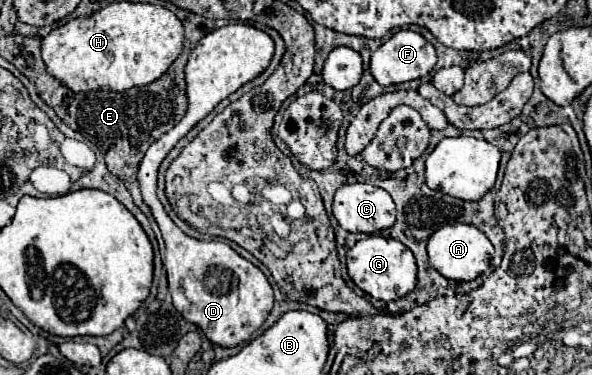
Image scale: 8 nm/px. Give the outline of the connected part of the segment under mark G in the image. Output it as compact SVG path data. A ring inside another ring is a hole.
M372 234L372 236L356 242L356 246L352 246L348 250L346 266L348 266L348 274L354 280L354 284L376 300L390 302L390 300L406 296L408 292L412 292L416 288L414 254L402 242L398 242L394 238L384 238L384 236Z

